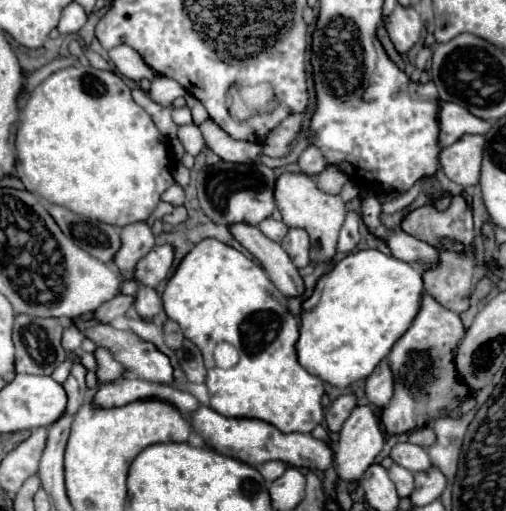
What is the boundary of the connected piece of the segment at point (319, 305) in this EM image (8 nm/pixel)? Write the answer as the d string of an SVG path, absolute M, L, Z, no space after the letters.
M370 249L346 255L332 267L332 271L324 273L316 281L312 295L306 301L302 301L300 337L294 345L300 365L308 373L314 373L322 381L336 385L340 389L360 379L366 379L374 371L374 367L390 353L398 337L402 337L402 333L410 327L412 319L418 313L422 293L424 285L418 267Z

